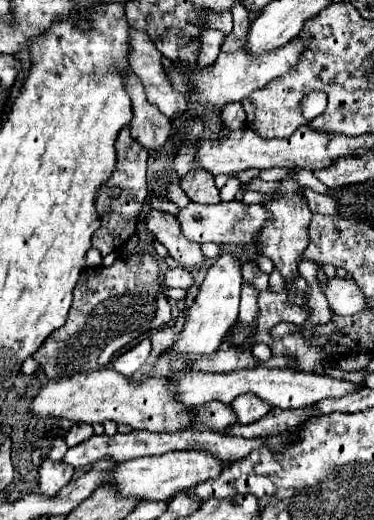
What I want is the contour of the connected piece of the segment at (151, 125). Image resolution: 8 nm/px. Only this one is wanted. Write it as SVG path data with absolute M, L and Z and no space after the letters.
M133 72L125 76L125 88L129 88L135 116L131 124L131 138L147 150L163 150L171 132L171 122L159 112L157 106L147 102L145 90Z

